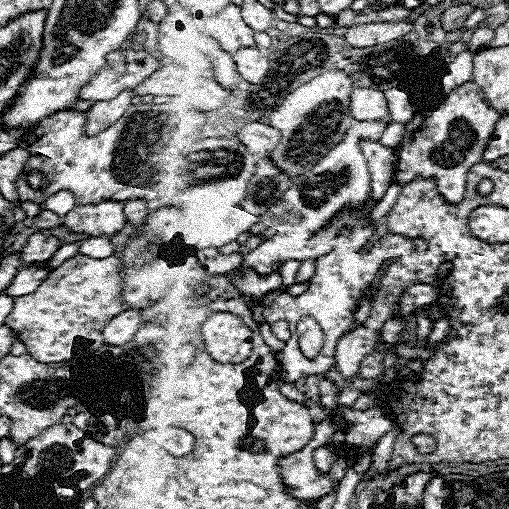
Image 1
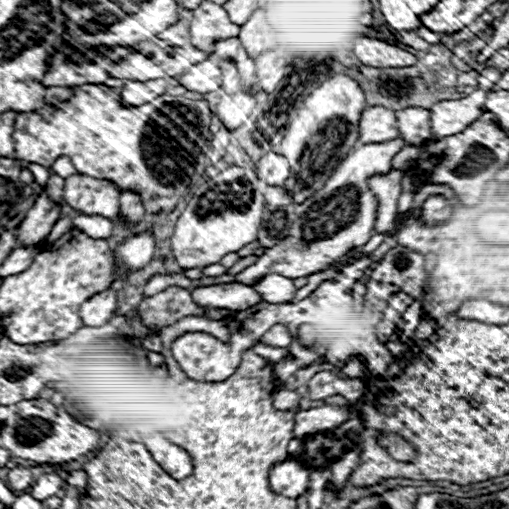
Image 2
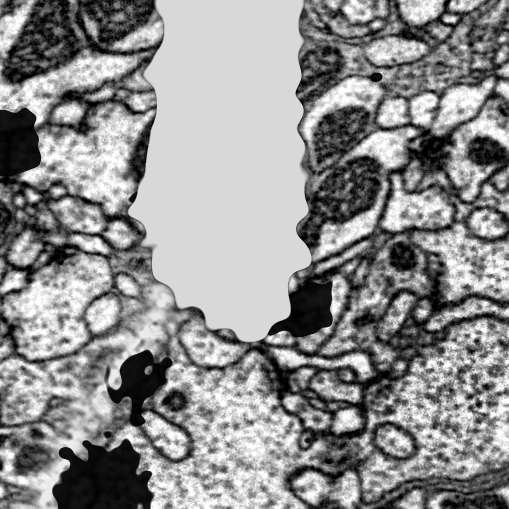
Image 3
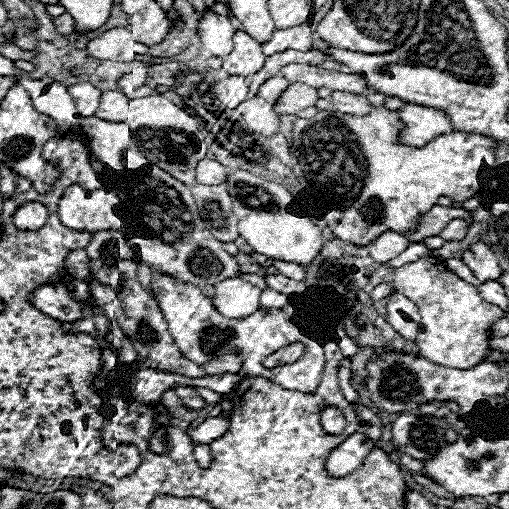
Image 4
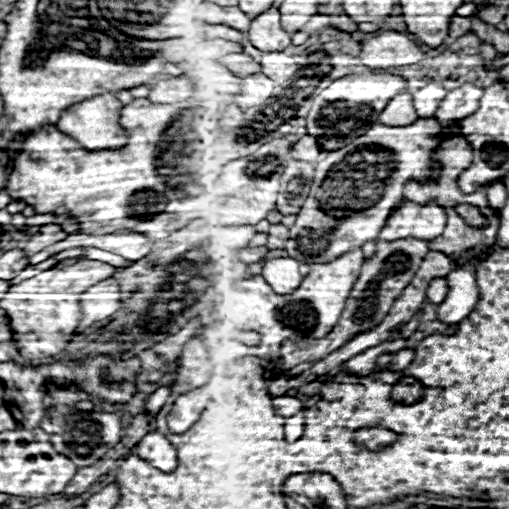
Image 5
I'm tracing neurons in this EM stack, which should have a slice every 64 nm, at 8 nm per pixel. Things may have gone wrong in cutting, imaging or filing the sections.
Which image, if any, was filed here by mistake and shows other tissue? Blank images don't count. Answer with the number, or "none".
none

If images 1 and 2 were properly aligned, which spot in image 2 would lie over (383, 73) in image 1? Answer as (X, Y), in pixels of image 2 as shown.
(390, 96)

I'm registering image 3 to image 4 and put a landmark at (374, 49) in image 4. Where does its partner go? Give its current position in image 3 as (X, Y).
(130, 42)

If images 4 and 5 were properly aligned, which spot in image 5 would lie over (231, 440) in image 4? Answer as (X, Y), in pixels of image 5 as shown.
(267, 415)

